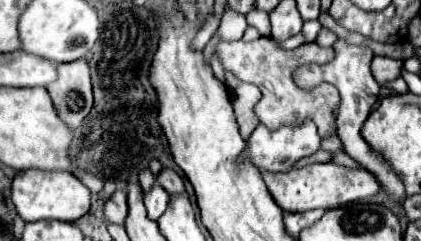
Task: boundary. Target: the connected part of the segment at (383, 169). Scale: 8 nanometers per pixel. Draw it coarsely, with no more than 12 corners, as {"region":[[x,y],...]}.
{"region":[[337,39],[331,63],[297,67],[301,89],[333,83],[345,153],[375,173],[391,199],[405,187],[361,137],[379,91],[373,51]]}

